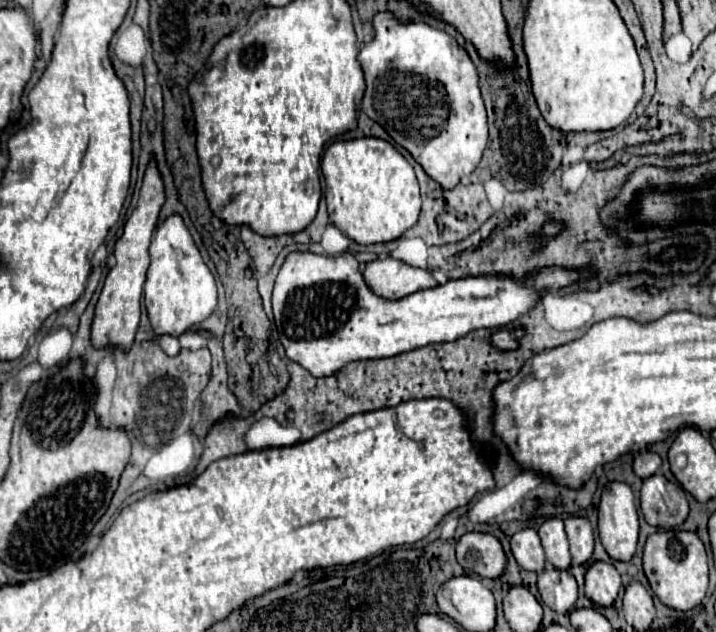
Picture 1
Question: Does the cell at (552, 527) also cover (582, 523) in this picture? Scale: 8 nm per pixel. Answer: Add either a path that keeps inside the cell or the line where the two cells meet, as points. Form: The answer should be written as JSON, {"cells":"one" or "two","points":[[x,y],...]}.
{"cells":"two","points":[[564,518],[564,529],[570,546],[572,565]]}

